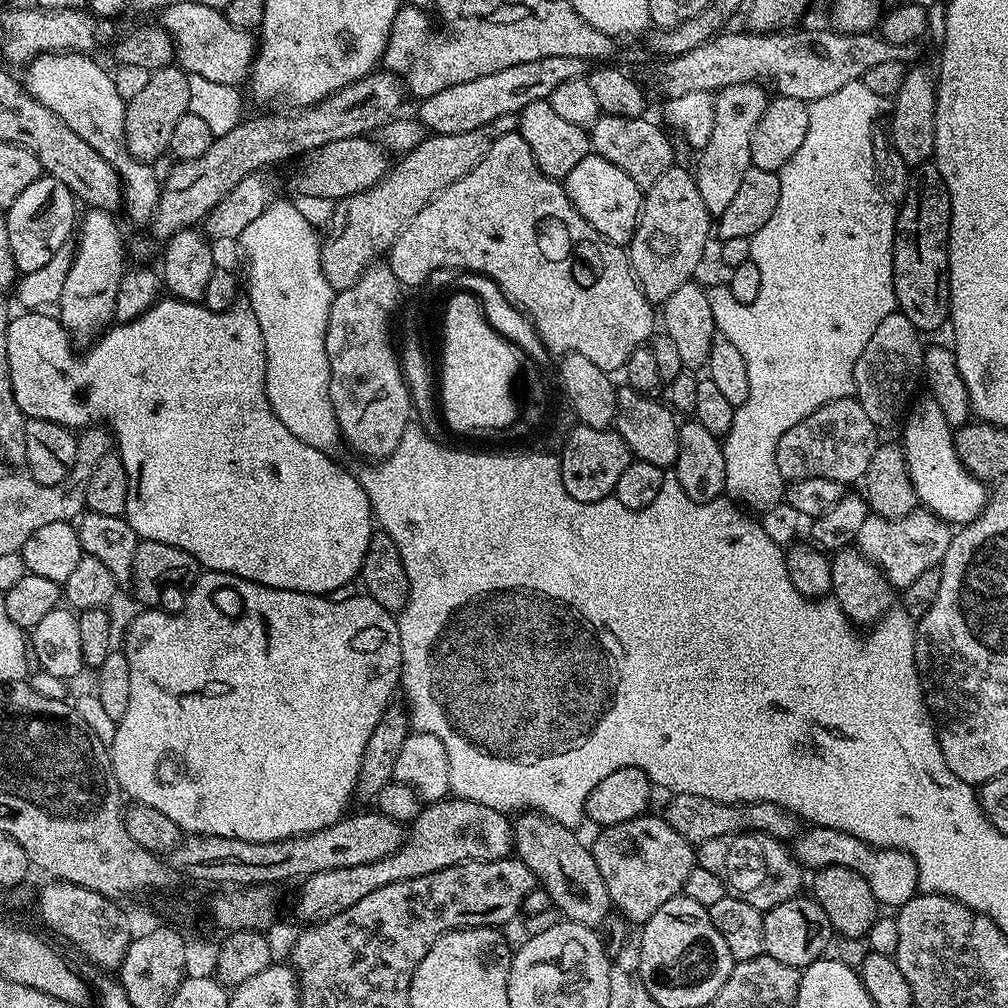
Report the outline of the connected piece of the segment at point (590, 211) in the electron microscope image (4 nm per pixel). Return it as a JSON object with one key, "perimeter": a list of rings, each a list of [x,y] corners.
{"perimeter":[[[589,154],[570,170],[570,174],[563,177],[562,183],[570,202],[598,234],[602,234],[612,244],[627,246],[632,240],[636,224],[640,220],[640,206],[642,203],[642,190],[614,162],[606,162],[606,158]]]}

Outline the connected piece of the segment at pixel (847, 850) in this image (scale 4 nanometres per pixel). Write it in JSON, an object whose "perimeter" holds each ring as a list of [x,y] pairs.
{"perimeter":[[[819,826],[805,827],[791,841],[790,851],[799,864],[808,870],[819,870],[826,866],[846,866],[862,874],[862,878],[866,878],[866,886],[874,890],[877,905],[889,904],[892,910],[898,910],[907,900],[917,895],[918,866],[916,859],[909,852],[897,848],[876,848],[873,844],[854,838],[854,834]]]}

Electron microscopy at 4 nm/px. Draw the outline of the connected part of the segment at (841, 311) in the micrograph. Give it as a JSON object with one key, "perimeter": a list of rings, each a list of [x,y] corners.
{"perimeter":[[[863,80],[850,82],[842,90],[834,90],[834,94],[808,104],[810,126],[806,126],[806,138],[794,158],[778,173],[778,206],[770,214],[770,222],[750,237],[750,258],[758,266],[758,274],[762,274],[758,298],[743,304],[730,294],[727,286],[707,289],[716,331],[738,346],[746,362],[746,378],[750,378],[750,394],[743,406],[736,409],[734,422],[722,440],[726,458],[724,491],[727,499],[756,514],[763,514],[778,502],[778,438],[826,402],[855,397],[854,366],[858,354],[870,342],[870,334],[874,334],[878,322],[897,311],[894,234],[898,208],[879,189],[872,149],[872,120],[879,118],[880,104],[882,97],[872,93]]]}

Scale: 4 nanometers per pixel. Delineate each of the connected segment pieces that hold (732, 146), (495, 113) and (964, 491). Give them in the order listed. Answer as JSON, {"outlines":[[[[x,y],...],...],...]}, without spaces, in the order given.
{"outlines":[[[[757,82],[726,86],[715,93],[714,130],[710,134],[710,142],[706,142],[706,146],[699,149],[700,161],[694,167],[698,194],[702,194],[702,202],[706,202],[706,210],[714,218],[719,218],[729,208],[746,170],[752,167],[750,138],[754,134],[754,126],[758,126],[758,118],[762,118],[768,105],[770,92],[767,91],[769,89],[763,83]]],[[[538,58],[534,62],[522,62],[518,66],[510,66],[506,70],[498,70],[498,74],[486,74],[486,78],[474,78],[474,82],[458,82],[458,86],[450,86],[446,90],[438,90],[438,94],[430,94],[419,101],[418,119],[429,133],[466,134],[466,130],[478,130],[506,114],[519,114],[530,102],[547,100],[548,95],[562,82],[581,79],[586,72],[586,62],[582,58]]],[[[931,398],[917,399],[909,407],[903,421],[904,442],[902,449],[908,463],[910,482],[916,491],[916,499],[927,511],[947,520],[949,525],[963,526],[975,520],[990,499],[985,481],[971,476],[956,454],[953,425],[946,422],[942,406]]]]}

